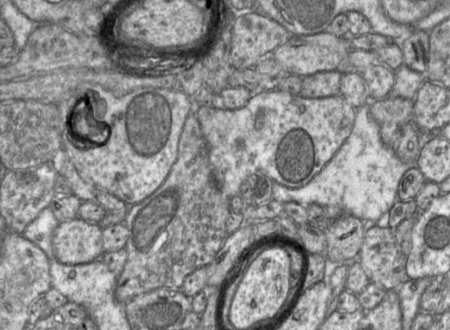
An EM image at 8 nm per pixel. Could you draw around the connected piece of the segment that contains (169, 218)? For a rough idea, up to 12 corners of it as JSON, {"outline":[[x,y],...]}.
{"outline":[[192,112],[166,180],[127,210],[115,298],[180,289],[228,236]]}

